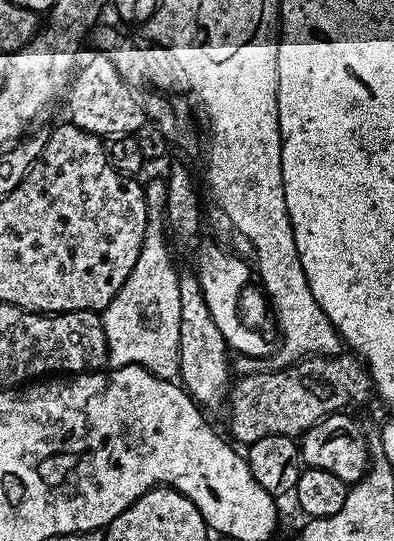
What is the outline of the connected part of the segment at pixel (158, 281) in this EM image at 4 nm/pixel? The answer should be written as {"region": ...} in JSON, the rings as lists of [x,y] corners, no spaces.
{"region":[[[160,179],[153,180],[144,185],[145,201],[149,207],[149,221],[145,231],[145,241],[141,247],[139,258],[135,258],[135,266],[131,274],[127,274],[127,282],[111,298],[109,308],[100,313],[103,322],[103,330],[107,334],[107,346],[111,350],[111,364],[113,368],[123,366],[139,366],[146,368],[150,374],[161,380],[173,380],[180,373],[179,362],[179,282],[177,281],[178,269],[173,269],[169,261],[169,248],[167,243],[167,221],[163,215],[163,204],[165,198],[165,186]]]}

